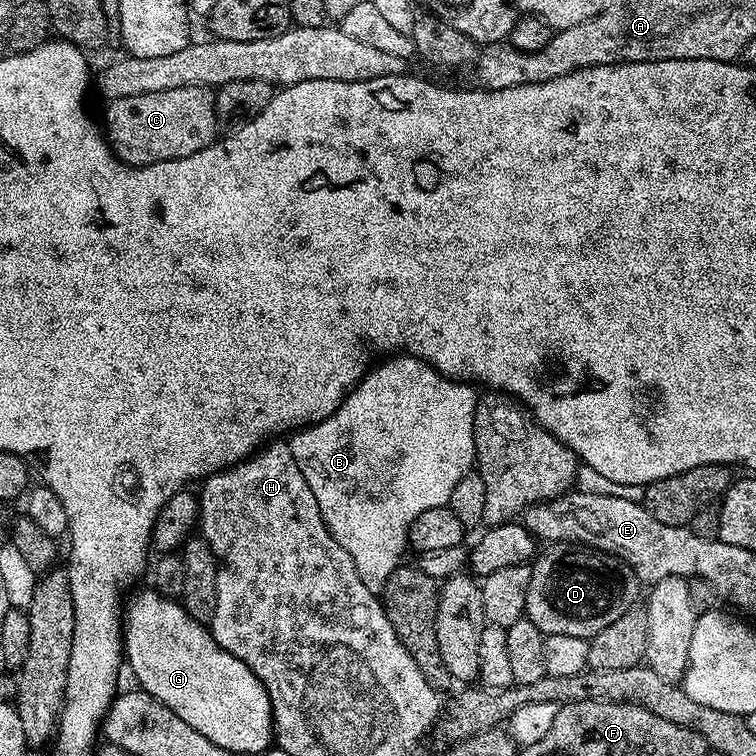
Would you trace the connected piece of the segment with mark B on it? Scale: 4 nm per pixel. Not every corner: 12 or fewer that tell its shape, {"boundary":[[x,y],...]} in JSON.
{"boundary":[[392,354],[291,437],[383,593],[476,459],[471,383]]}

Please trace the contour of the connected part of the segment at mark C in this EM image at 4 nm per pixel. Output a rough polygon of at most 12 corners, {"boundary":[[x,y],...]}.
{"boundary":[[211,88],[110,100],[102,131],[129,166],[218,136]]}

